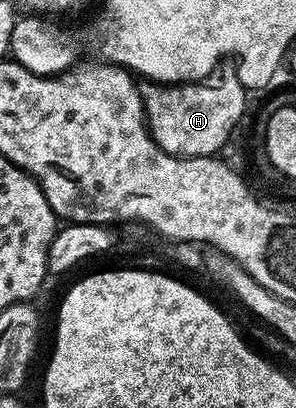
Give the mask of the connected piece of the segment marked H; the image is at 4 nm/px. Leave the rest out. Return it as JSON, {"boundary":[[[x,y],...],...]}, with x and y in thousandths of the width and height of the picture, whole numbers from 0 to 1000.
{"boundary":[[[730,176],[699,196],[669,201],[551,201],[490,199],[473,211],[473,235],[486,245],[486,292],[500,299],[500,319],[514,341],[561,373],[605,387],[713,387],[740,380],[767,338],[801,316],[811,287],[824,279],[824,230],[831,213],[811,203],[794,179],[743,181]]]}

